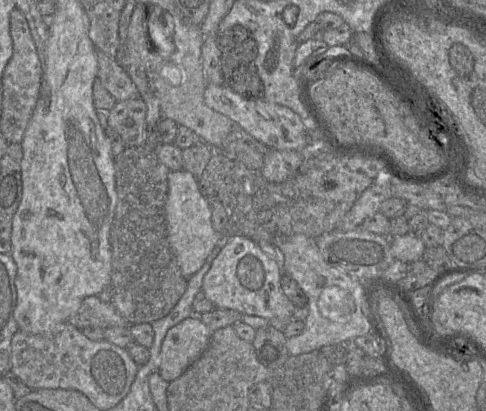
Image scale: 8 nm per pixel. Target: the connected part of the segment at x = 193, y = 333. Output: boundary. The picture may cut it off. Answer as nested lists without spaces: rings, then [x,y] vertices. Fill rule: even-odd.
[[[194,314],[171,327],[161,347],[160,376],[171,382],[182,375],[205,352],[212,333]]]

